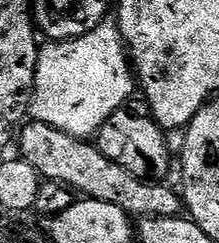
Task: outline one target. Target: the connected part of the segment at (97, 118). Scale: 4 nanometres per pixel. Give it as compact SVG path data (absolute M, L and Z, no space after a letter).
M104 22L76 40L47 42L40 47L29 116L70 136L91 138L136 92L137 77L123 35L114 23Z

